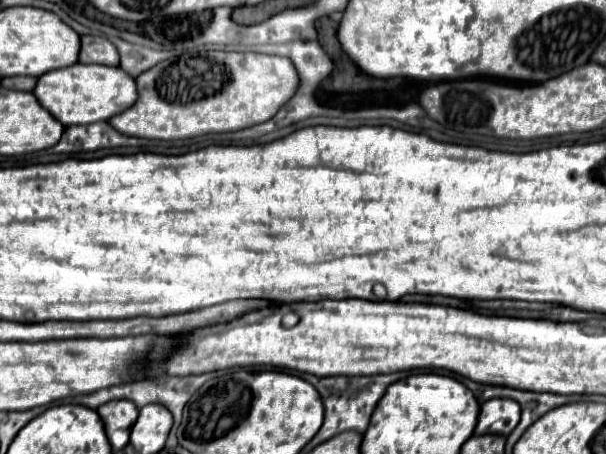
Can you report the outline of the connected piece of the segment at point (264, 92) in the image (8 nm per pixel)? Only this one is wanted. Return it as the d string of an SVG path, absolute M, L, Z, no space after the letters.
M257 52L181 54L137 78L139 100L109 122L119 132L149 140L185 140L215 132L235 132L271 120L293 98L299 74L289 58Z

